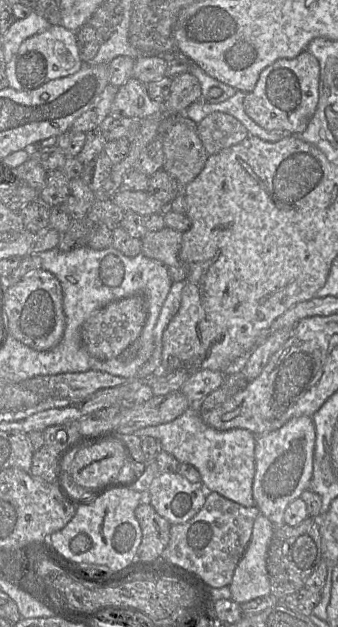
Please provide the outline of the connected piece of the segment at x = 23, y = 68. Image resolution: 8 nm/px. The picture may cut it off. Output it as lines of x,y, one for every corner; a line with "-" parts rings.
27,52
17,57
17,77
24,90
34,90
49,82
46,80
50,59
38,52

